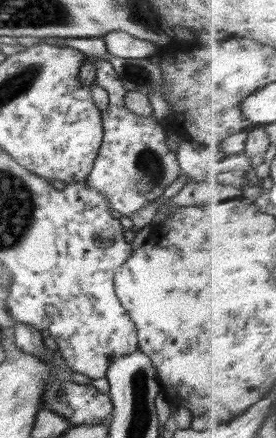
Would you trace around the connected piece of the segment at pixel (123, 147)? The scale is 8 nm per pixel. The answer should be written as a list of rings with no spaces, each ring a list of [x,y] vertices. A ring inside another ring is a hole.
[[[105,59],[91,61],[96,67],[95,82],[108,93],[109,107],[101,111],[104,135],[86,182],[99,190],[114,211],[131,217],[133,213],[157,201],[163,192],[182,173],[175,152],[171,152],[165,140],[167,132],[154,117],[143,117],[127,109],[124,104],[125,86]]]

